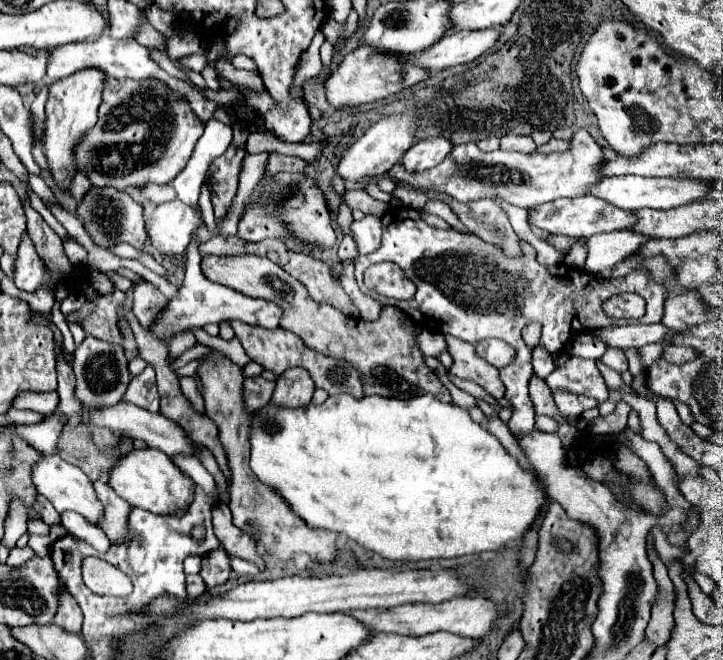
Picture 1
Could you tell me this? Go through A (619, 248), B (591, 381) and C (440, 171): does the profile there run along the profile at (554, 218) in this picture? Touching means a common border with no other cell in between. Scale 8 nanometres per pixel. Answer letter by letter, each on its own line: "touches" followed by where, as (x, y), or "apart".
A: touches (605, 232)
B: apart
C: touches (558, 198)

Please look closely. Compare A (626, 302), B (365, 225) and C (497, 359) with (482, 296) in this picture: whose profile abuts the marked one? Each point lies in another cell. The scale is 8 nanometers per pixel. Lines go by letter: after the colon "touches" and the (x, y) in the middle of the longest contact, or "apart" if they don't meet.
A: touches (624, 318)
B: touches (379, 239)
C: touches (503, 341)

